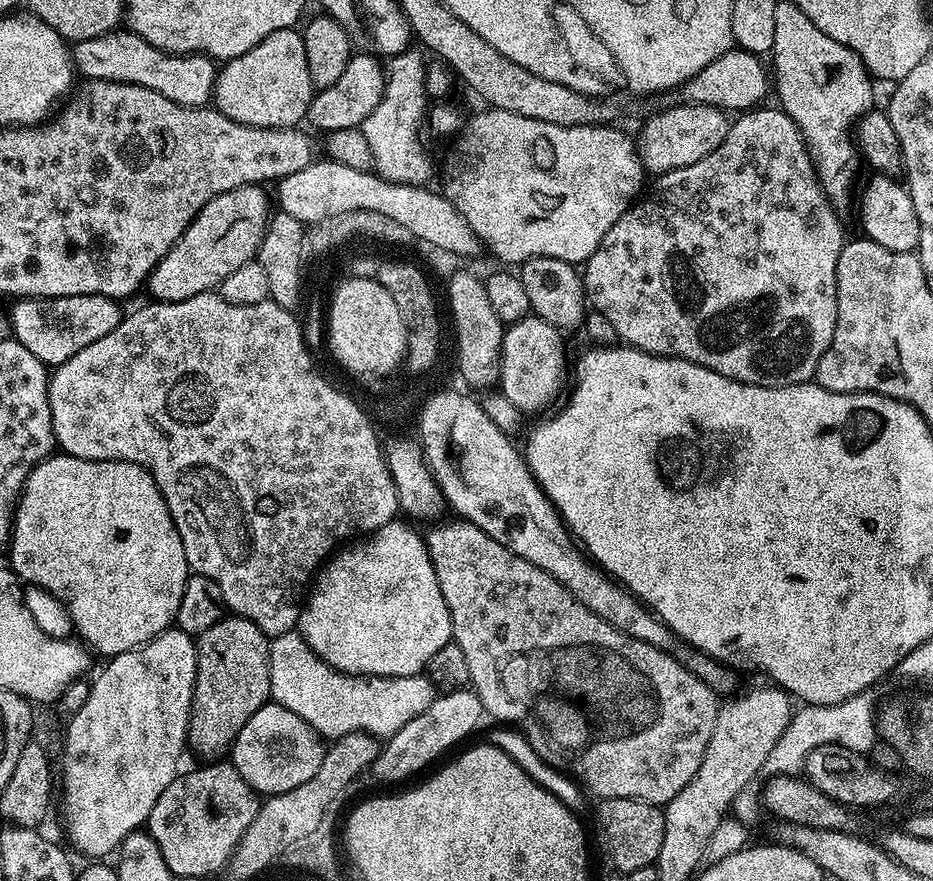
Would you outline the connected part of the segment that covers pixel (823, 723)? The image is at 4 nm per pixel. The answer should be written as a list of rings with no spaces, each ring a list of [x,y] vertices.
[[[871,691],[854,694],[854,698],[844,698],[833,702],[830,706],[804,704],[788,717],[786,730],[782,730],[782,738],[770,750],[770,758],[766,758],[764,772],[768,776],[800,776],[804,771],[804,763],[808,752],[818,746],[846,746],[846,750],[871,753],[873,744],[877,743],[876,730],[877,701],[872,701]]]

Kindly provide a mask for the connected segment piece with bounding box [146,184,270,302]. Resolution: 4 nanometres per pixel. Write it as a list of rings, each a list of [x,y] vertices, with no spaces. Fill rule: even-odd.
[[[243,184],[234,190],[226,190],[226,194],[218,194],[202,206],[202,210],[192,220],[190,226],[178,238],[174,246],[165,254],[158,266],[148,275],[146,292],[153,301],[182,302],[186,298],[194,298],[200,292],[211,292],[219,289],[222,278],[227,278],[231,272],[238,270],[238,266],[246,266],[246,262],[257,259],[260,243],[268,225],[270,196],[259,184]]]

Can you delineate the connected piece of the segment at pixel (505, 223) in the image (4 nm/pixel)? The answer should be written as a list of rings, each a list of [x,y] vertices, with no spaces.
[[[488,108],[483,110],[476,117],[469,119],[464,127],[460,129],[455,137],[456,149],[452,152],[452,161],[448,164],[448,169],[444,172],[444,188],[442,195],[451,202],[470,222],[470,230],[480,240],[485,249],[488,248],[501,260],[504,266],[519,266],[525,264],[530,258],[545,256],[546,258],[558,258],[562,262],[573,266],[583,265],[598,250],[598,246],[606,238],[606,230],[626,214],[626,210],[632,207],[634,201],[645,191],[644,176],[646,169],[644,161],[640,158],[638,144],[624,132],[619,132],[619,127],[595,124],[594,126],[554,126],[550,122],[538,122],[534,118],[522,118],[522,114],[510,114],[506,110]]]

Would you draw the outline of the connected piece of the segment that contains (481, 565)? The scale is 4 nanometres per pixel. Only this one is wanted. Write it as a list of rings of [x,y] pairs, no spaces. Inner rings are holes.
[[[456,518],[456,519],[453,519],[453,521],[454,521],[454,522],[453,522],[453,524],[440,524],[440,523],[437,523],[437,524],[436,524],[436,525],[435,525],[435,526],[432,526],[432,527],[436,527],[436,526],[437,526],[437,528],[432,528],[432,529],[430,529],[430,530],[429,530],[429,532],[426,532],[426,543],[427,543],[427,546],[428,546],[428,553],[429,553],[429,554],[430,554],[430,558],[431,558],[431,559],[432,559],[432,565],[433,565],[433,566],[434,566],[434,574],[438,574],[438,586],[439,586],[439,587],[440,587],[440,589],[441,589],[441,590],[442,590],[442,598],[446,598],[446,606],[447,606],[447,607],[448,607],[448,609],[449,609],[449,610],[450,610],[450,622],[451,622],[451,623],[452,623],[452,640],[453,640],[453,641],[454,641],[454,642],[455,642],[455,644],[456,644],[456,645],[458,645],[458,647],[461,647],[461,648],[462,648],[462,653],[463,653],[463,654],[465,654],[465,658],[466,658],[466,665],[468,665],[468,666],[469,666],[469,678],[470,678],[470,688],[471,688],[471,691],[473,691],[473,692],[475,692],[475,693],[476,693],[476,696],[477,696],[477,697],[478,697],[478,698],[479,698],[479,699],[480,699],[480,701],[481,701],[481,702],[482,702],[482,706],[483,706],[483,707],[484,707],[484,710],[485,710],[485,713],[487,713],[487,715],[488,715],[488,716],[489,716],[489,717],[491,717],[491,716],[493,716],[493,718],[494,718],[494,719],[496,719],[496,722],[503,722],[503,723],[504,723],[504,724],[505,724],[505,725],[508,725],[508,726],[518,726],[518,728],[519,728],[519,730],[521,730],[521,731],[522,731],[522,732],[523,732],[523,733],[524,733],[524,734],[525,734],[525,735],[526,735],[526,736],[527,736],[527,737],[528,737],[528,740],[529,740],[529,742],[530,742],[530,746],[532,746],[532,747],[533,747],[533,748],[534,748],[534,750],[535,750],[535,751],[536,751],[536,752],[537,752],[537,753],[538,753],[538,755],[540,755],[540,756],[541,756],[541,758],[542,758],[542,759],[543,759],[543,760],[544,760],[544,761],[545,761],[545,763],[547,763],[547,764],[548,764],[548,765],[550,765],[550,766],[551,766],[551,767],[554,767],[554,768],[556,768],[556,769],[559,769],[559,770],[560,770],[560,771],[562,771],[562,772],[563,772],[563,773],[567,773],[567,774],[568,774],[568,776],[570,776],[570,777],[572,777],[572,778],[573,778],[573,779],[574,779],[574,780],[575,780],[575,781],[577,781],[577,782],[579,782],[579,783],[580,783],[580,784],[581,784],[581,785],[583,785],[583,787],[584,787],[584,788],[585,788],[585,789],[587,789],[587,791],[588,791],[588,792],[589,792],[589,793],[591,793],[591,795],[592,795],[592,796],[593,796],[593,794],[594,794],[594,795],[596,795],[596,798],[599,798],[599,799],[600,799],[600,800],[609,800],[609,799],[610,799],[610,798],[630,798],[630,799],[631,799],[631,800],[645,800],[645,801],[646,801],[646,802],[647,802],[647,804],[655,804],[655,805],[657,805],[657,806],[667,806],[667,805],[668,805],[668,803],[669,803],[669,802],[670,802],[670,801],[671,801],[671,800],[673,800],[673,799],[674,799],[674,798],[675,798],[675,796],[676,796],[676,795],[677,795],[677,794],[679,794],[679,793],[680,793],[680,791],[681,791],[681,790],[683,790],[683,788],[684,788],[684,787],[685,787],[685,786],[687,786],[687,784],[689,784],[689,783],[690,783],[690,781],[691,781],[691,780],[692,780],[692,779],[693,779],[693,778],[694,778],[694,774],[698,774],[698,766],[702,766],[702,758],[703,758],[703,757],[704,757],[704,755],[705,755],[705,754],[706,754],[706,750],[707,750],[707,749],[708,749],[708,743],[709,743],[709,742],[710,742],[710,734],[714,734],[714,726],[715,726],[715,725],[716,725],[716,715],[717,715],[717,714],[718,714],[718,710],[719,710],[719,709],[720,709],[720,707],[721,707],[721,705],[720,705],[720,704],[719,704],[719,703],[718,703],[718,696],[717,696],[717,693],[715,693],[715,692],[713,692],[713,690],[712,690],[712,688],[711,688],[711,687],[710,687],[710,686],[706,686],[706,682],[702,682],[702,678],[698,678],[698,677],[697,677],[697,676],[696,676],[696,675],[694,675],[694,674],[693,674],[693,673],[692,673],[692,672],[691,672],[691,670],[689,670],[689,669],[688,669],[688,668],[687,668],[687,667],[686,667],[686,666],[685,666],[685,664],[681,664],[681,663],[680,663],[680,661],[679,661],[679,660],[677,660],[677,659],[676,659],[676,657],[675,657],[675,656],[673,656],[673,655],[672,655],[672,653],[671,653],[671,652],[664,652],[664,651],[662,651],[662,649],[660,649],[660,648],[655,648],[655,647],[654,647],[654,646],[650,646],[650,645],[649,645],[649,644],[647,644],[647,643],[646,643],[646,642],[642,642],[642,641],[641,641],[641,640],[639,640],[639,639],[638,639],[638,638],[634,638],[634,637],[633,637],[633,636],[631,636],[631,635],[630,635],[630,634],[626,634],[626,633],[625,633],[625,632],[623,632],[623,631],[622,631],[622,630],[618,630],[618,629],[617,629],[617,628],[615,628],[615,627],[614,627],[614,626],[610,626],[610,622],[606,622],[606,621],[605,621],[605,620],[603,620],[603,619],[602,619],[602,618],[598,618],[598,614],[594,614],[594,613],[593,613],[593,612],[591,612],[591,611],[590,611],[590,610],[586,610],[586,606],[582,606],[582,602],[578,602],[578,598],[574,598],[574,597],[573,597],[573,596],[571,596],[571,594],[569,594],[569,592],[568,592],[568,591],[567,591],[567,590],[565,590],[565,588],[564,588],[564,587],[562,587],[562,585],[561,585],[561,584],[560,584],[560,583],[558,583],[558,581],[557,581],[557,580],[556,580],[556,579],[554,579],[554,577],[553,577],[553,576],[551,576],[551,575],[550,575],[550,574],[546,574],[546,570],[538,570],[538,566],[534,566],[534,565],[533,565],[533,564],[531,564],[531,563],[530,563],[530,562],[526,562],[526,558],[518,558],[518,554],[514,554],[514,553],[513,553],[513,552],[511,552],[511,551],[510,551],[510,550],[506,550],[506,546],[502,546],[502,542],[494,542],[494,538],[490,538],[490,534],[486,534],[486,533],[485,533],[485,532],[483,532],[483,531],[482,531],[482,530],[478,530],[478,526],[474,526],[474,525],[473,525],[473,524],[471,524],[471,522],[470,522],[470,521],[469,521],[469,520],[461,520],[461,519],[459,519],[459,518]]]

